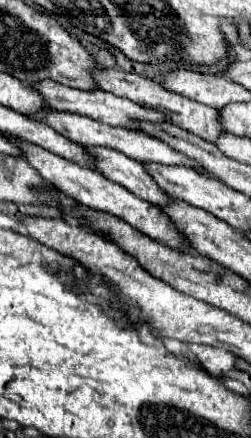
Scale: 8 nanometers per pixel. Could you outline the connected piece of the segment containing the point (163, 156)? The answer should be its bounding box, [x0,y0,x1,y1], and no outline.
[33,113,211,177]

